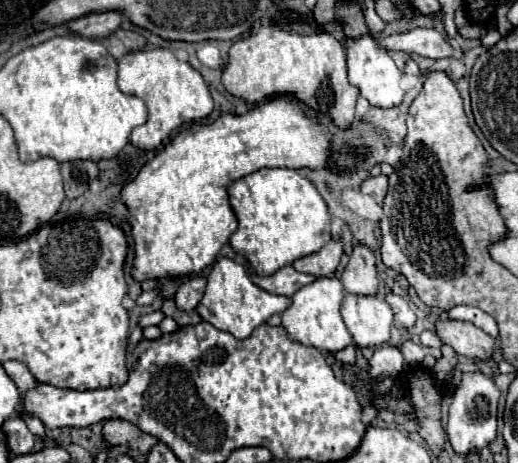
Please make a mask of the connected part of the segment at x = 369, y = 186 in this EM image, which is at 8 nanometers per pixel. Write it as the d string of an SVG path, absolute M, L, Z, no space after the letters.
M379 175L379 177L365 179L365 183L361 185L361 193L371 195L381 205L383 199L385 199L385 195L387 195L387 177Z

